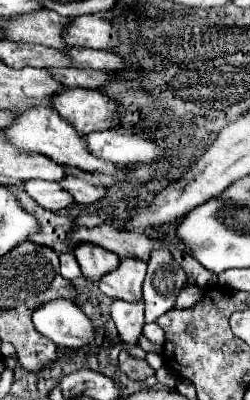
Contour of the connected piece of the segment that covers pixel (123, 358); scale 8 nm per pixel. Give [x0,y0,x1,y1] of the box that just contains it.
[119,349,155,379]

